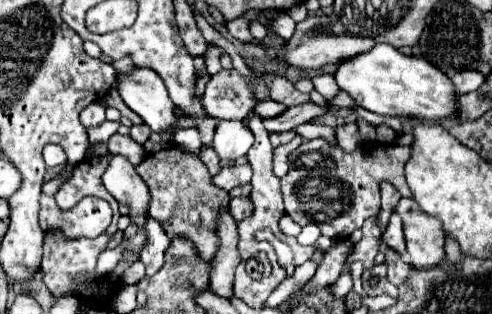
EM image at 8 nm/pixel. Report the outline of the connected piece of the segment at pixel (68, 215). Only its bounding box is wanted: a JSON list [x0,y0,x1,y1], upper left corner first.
[39,195,111,239]

